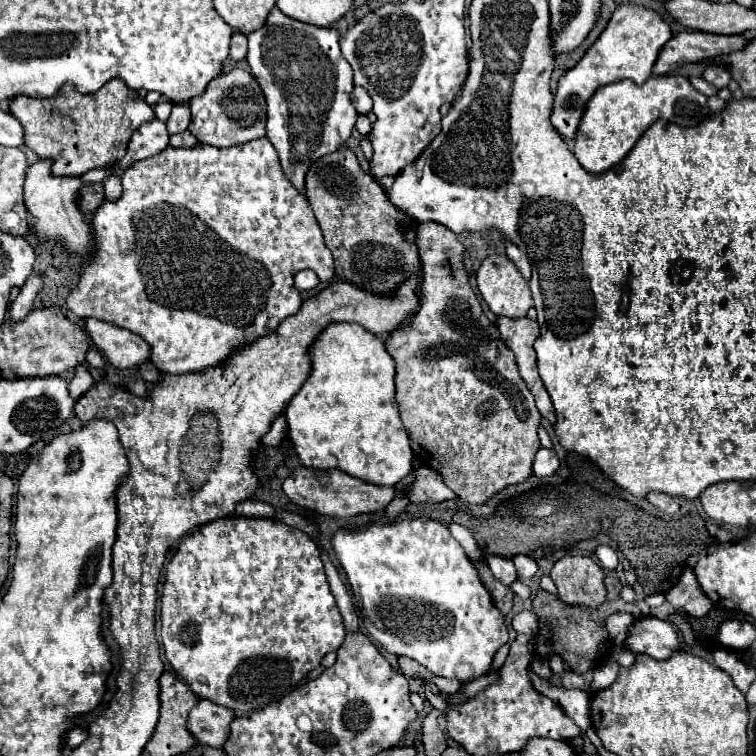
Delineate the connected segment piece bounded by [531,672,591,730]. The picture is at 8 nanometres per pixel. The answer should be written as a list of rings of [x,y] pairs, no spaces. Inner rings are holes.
[[[531,672],[531,680],[535,682],[535,688],[543,694],[549,694],[549,698],[553,702],[557,702],[573,720],[581,730],[587,730],[591,726],[591,696],[589,692],[583,690],[567,690],[567,688],[557,688],[551,682],[535,676]]]

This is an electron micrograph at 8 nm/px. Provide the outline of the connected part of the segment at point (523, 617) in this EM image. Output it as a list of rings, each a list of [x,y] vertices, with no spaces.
[[[519,612],[513,618],[513,628],[515,632],[525,632],[525,634],[535,634],[539,630],[539,618],[533,612]]]

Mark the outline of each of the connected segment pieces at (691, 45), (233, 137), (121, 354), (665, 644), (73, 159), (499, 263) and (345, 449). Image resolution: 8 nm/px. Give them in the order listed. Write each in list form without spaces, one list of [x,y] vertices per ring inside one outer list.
[[[683,30],[663,46],[653,66],[653,72],[661,76],[689,62],[699,62],[703,58],[713,58],[719,54],[729,54],[741,50],[745,42],[747,40],[743,36],[721,36],[709,32]]]
[[[241,68],[215,78],[215,82],[207,86],[205,94],[189,102],[189,108],[193,116],[189,130],[201,144],[227,148],[265,136],[265,96],[255,78]]]
[[[89,318],[85,320],[85,330],[115,368],[133,368],[151,358],[149,344],[139,334],[131,334],[121,326]]]
[[[655,616],[635,620],[625,644],[631,652],[647,654],[657,660],[667,660],[671,654],[681,650],[681,642],[675,628],[667,620]]]
[[[109,80],[101,90],[95,94],[79,94],[73,84],[61,86],[61,90],[51,98],[31,98],[31,96],[17,96],[11,102],[11,114],[23,124],[25,128],[25,146],[35,150],[39,158],[53,158],[53,174],[55,176],[81,176],[91,168],[105,168],[115,164],[119,158],[125,156],[127,144],[133,132],[155,118],[153,108],[131,90],[121,80]]]
[[[503,254],[487,256],[481,262],[477,288],[495,316],[521,318],[527,316],[527,310],[533,306],[529,284],[523,280],[515,264]]]
[[[359,324],[327,326],[327,330],[323,330],[323,334],[315,340],[315,346],[311,346],[311,374],[303,382],[301,390],[291,398],[285,418],[289,424],[293,452],[305,468],[337,468],[377,486],[395,486],[411,474],[415,456],[409,446],[409,434],[397,410],[395,362],[391,354],[387,354],[383,340],[363,330]]]

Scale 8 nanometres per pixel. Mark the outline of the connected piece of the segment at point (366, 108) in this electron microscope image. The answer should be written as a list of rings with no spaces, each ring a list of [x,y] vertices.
[[[355,86],[355,88],[353,88],[353,92],[351,92],[351,102],[353,102],[353,106],[355,106],[355,110],[357,110],[359,114],[369,114],[371,108],[373,108],[373,100],[371,100],[369,92],[367,92],[365,88],[361,88],[361,86]]]

